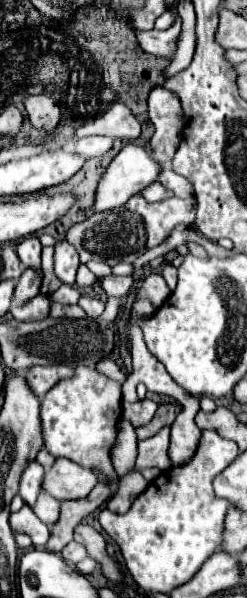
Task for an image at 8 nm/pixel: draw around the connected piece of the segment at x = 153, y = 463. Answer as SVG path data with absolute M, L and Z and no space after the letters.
M163 428L153 438L141 440L137 462L135 462L135 468L131 472L139 472L139 470L145 470L145 468L167 470L171 466L169 456L167 456L167 446L169 446L169 428Z

